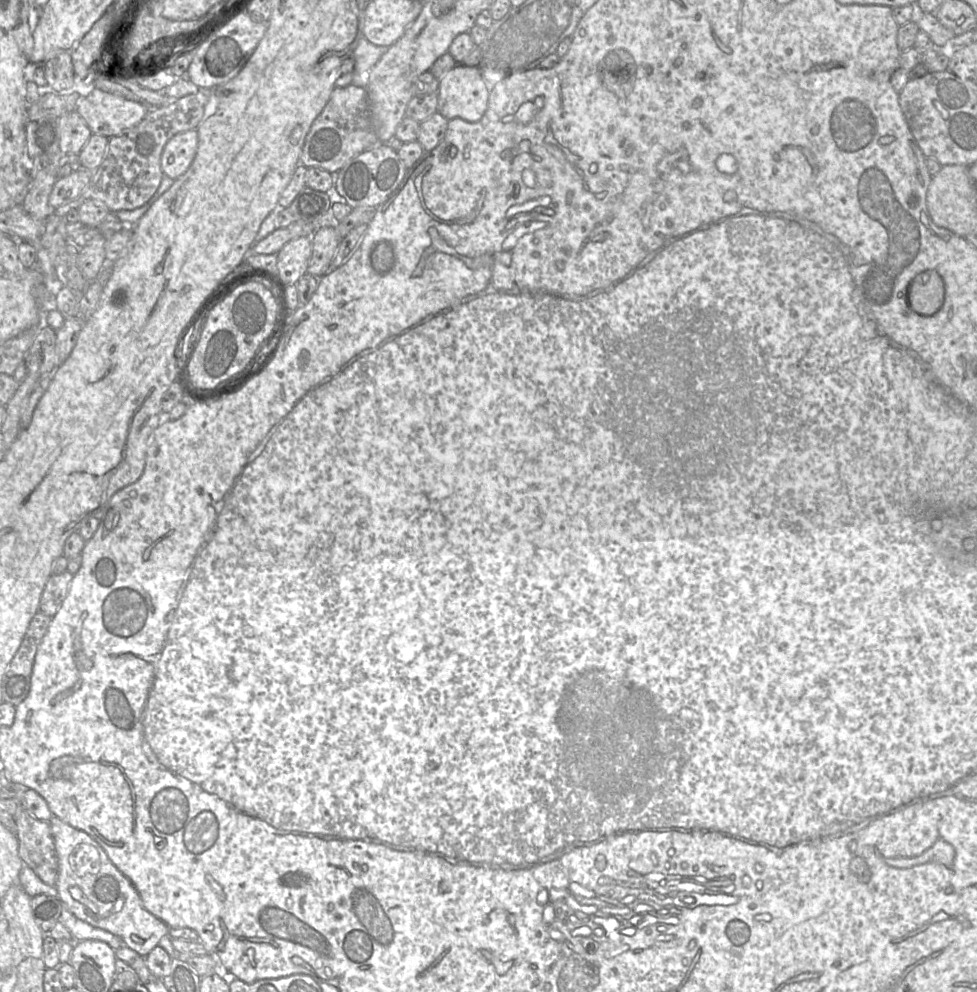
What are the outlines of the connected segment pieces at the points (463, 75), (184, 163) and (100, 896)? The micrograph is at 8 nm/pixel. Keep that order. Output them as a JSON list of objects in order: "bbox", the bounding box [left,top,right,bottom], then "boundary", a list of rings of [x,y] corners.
[{"bbox":[437,64,490,122],"boundary":[[[457,64],[439,80],[437,111],[446,119],[461,118],[468,122],[481,120],[488,106],[490,87],[480,67]]]},{"bbox":[160,130,198,179],"boundary":[[[187,130],[174,135],[166,143],[160,160],[164,175],[177,179],[183,175],[192,164],[198,147],[198,132]]]},{"bbox":[49,816,170,957],"boundary":[[[55,816],[51,817],[49,824],[58,860],[58,878],[55,887],[64,907],[78,919],[118,936],[130,949],[146,957],[158,946],[160,939],[169,934],[170,928],[146,910],[134,885],[116,868],[94,839]]]}]

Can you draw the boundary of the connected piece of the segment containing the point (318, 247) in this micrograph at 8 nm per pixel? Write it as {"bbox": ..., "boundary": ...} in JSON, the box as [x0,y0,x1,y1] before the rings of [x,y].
{"bbox":[307,222,344,277],"boundary":[[[335,222],[317,228],[311,236],[312,255],[307,273],[322,277],[331,269],[331,262],[344,237],[340,237]]]}

